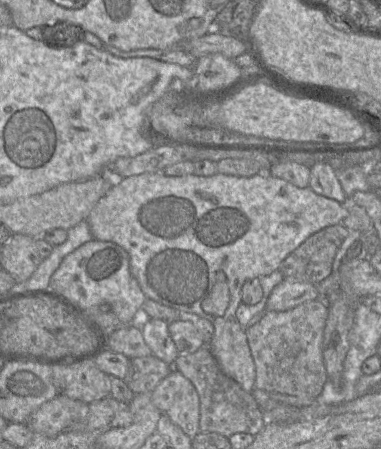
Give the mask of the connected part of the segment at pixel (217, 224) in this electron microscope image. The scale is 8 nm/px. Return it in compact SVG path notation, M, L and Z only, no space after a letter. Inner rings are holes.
M164 172L143 173L127 178L117 178L112 180L111 186L107 193L96 203L93 209L86 217L90 232L95 240L113 242L123 248L129 255L130 272L138 282L142 292L147 299L154 300L164 306L174 308L185 316L198 316L210 321L214 327L213 338L208 346L216 359L223 373L237 382L243 390L251 393L255 388L255 363L251 355L251 350L245 334L246 328L243 328L237 318L236 310L241 302L241 290L243 284L253 278L267 276L280 268L282 261L296 248L298 248L308 237L316 232L336 224L342 224L344 219L350 214L348 205L339 203L334 199L315 193L309 186L299 188L294 184L268 173L258 173L250 177L237 177L232 175L216 173L215 175L204 177L195 174L171 177L166 176ZM224 280L229 289L229 305L223 316L212 316L203 311L201 304L210 293L215 282Z

